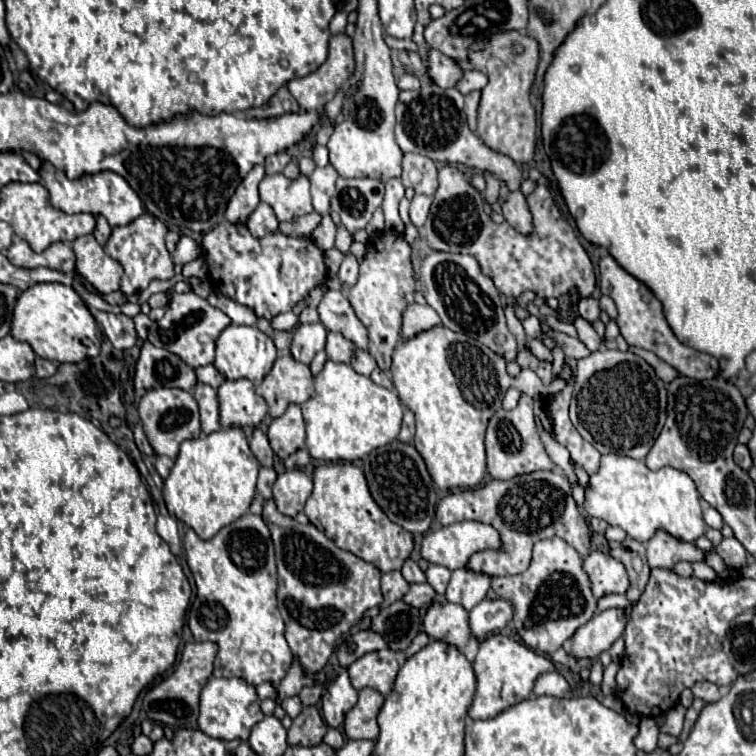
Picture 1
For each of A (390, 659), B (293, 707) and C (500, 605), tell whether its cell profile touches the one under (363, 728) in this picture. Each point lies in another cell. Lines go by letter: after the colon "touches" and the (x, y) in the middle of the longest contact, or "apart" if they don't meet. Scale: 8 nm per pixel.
A: touches (374, 689)
B: apart
C: apart

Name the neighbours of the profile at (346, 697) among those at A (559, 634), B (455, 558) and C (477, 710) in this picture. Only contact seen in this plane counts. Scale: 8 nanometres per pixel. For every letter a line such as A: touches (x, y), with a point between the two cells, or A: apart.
A: apart
B: apart
C: apart

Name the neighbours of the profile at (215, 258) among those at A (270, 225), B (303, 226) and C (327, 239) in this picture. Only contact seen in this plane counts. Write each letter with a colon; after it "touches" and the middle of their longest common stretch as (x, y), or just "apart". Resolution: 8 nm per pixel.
A: touches (256, 236)
B: touches (293, 236)
C: touches (316, 244)

